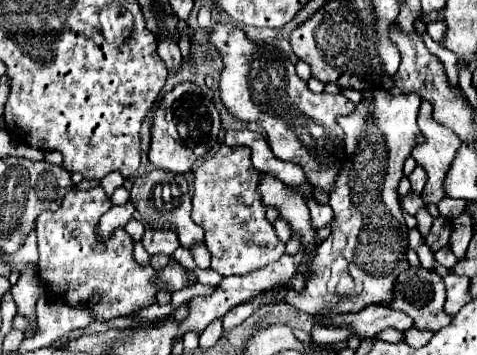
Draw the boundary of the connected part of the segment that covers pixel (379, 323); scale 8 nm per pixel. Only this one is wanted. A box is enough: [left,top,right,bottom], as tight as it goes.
[334,305,414,337]

